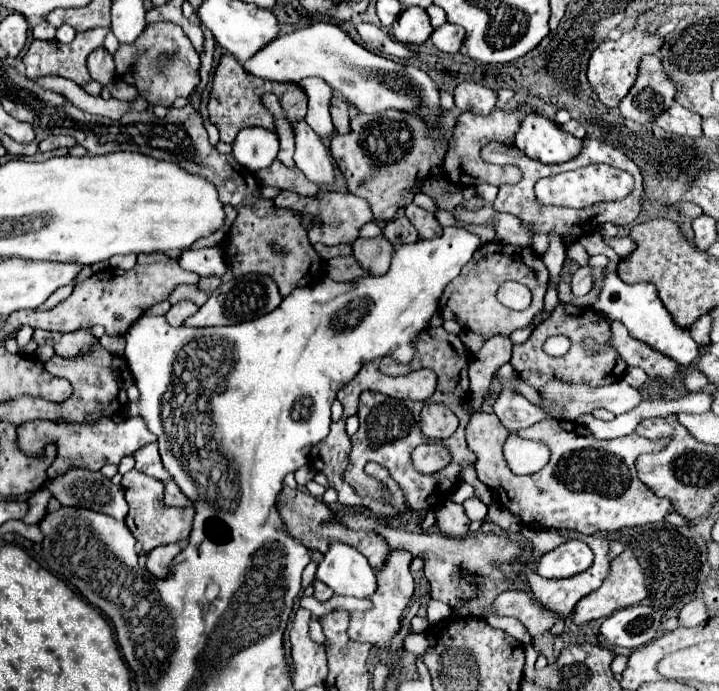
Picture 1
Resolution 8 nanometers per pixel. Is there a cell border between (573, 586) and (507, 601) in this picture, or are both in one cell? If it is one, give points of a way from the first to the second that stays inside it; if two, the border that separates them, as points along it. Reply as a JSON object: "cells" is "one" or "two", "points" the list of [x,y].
{"cells":"two","points":[[528,590],[537,601],[537,604],[541,605],[541,608],[548,609],[549,612],[552,612],[557,617],[557,621],[550,631]]}

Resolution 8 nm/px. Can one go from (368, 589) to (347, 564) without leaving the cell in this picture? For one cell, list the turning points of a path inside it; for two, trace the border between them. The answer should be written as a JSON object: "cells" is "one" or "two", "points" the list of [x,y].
{"cells":"one","points":[[351,582]]}

